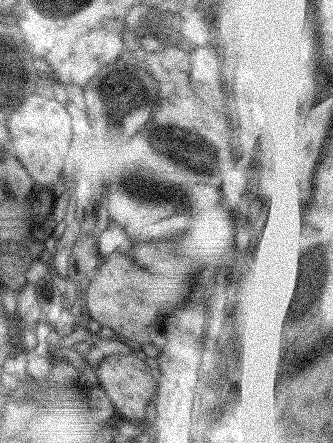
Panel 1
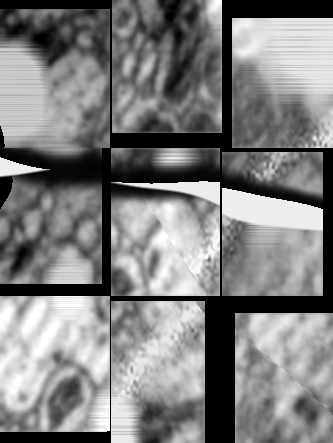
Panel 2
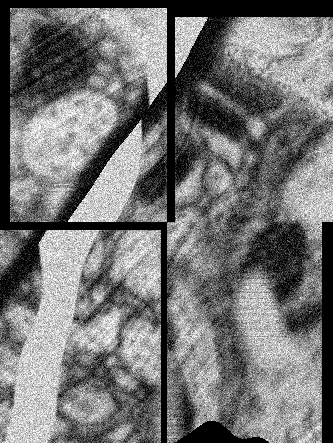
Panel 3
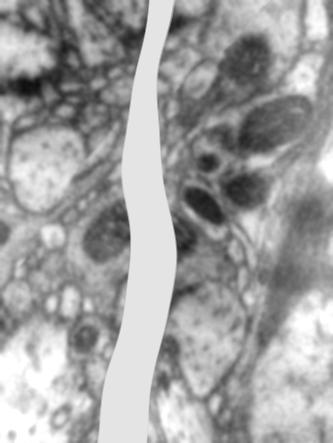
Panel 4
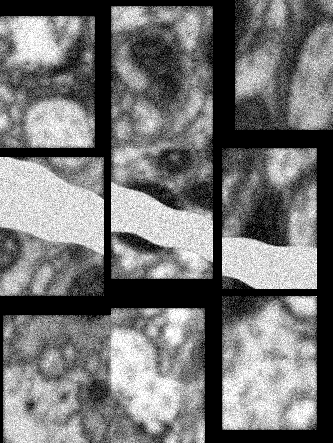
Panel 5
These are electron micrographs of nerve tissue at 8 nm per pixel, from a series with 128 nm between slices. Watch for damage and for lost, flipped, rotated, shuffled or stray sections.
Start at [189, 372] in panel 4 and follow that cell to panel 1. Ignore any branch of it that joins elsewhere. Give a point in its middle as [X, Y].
[117, 301]

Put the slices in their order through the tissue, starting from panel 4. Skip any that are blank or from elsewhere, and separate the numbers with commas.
4, 5, 2, 3, 1

